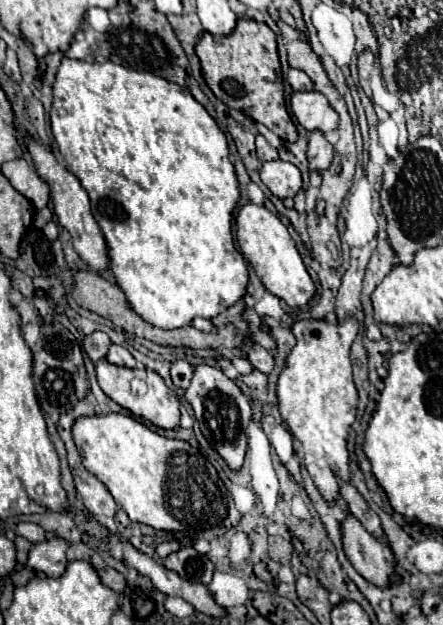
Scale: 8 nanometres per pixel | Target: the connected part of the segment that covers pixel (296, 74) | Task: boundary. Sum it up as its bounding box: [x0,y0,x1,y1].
[287,70,313,92]

